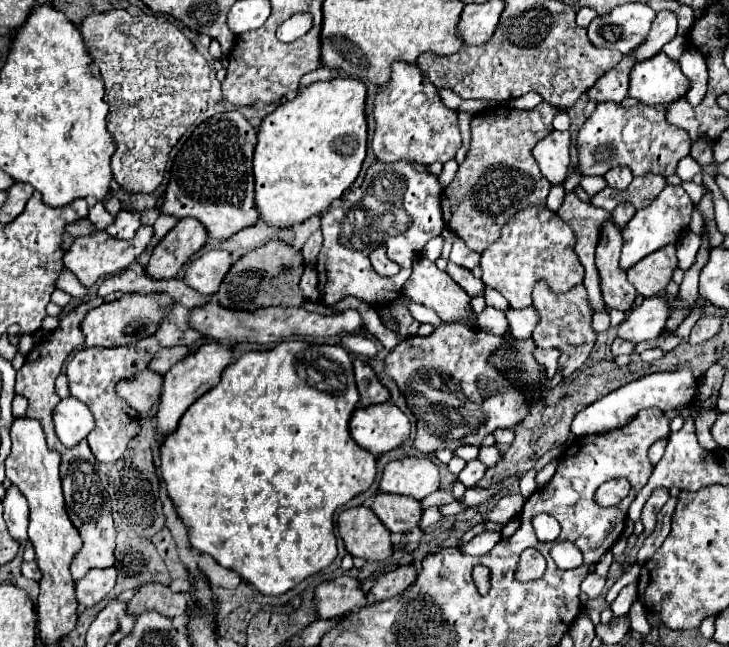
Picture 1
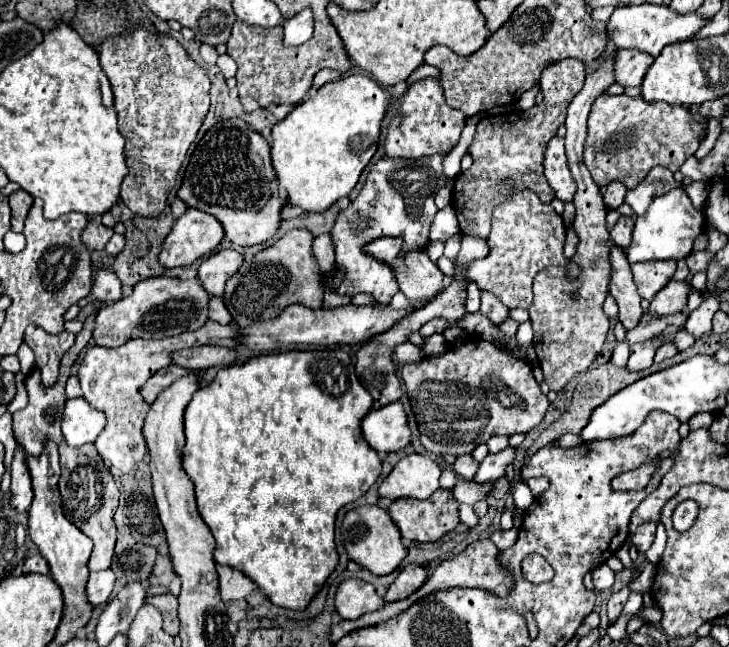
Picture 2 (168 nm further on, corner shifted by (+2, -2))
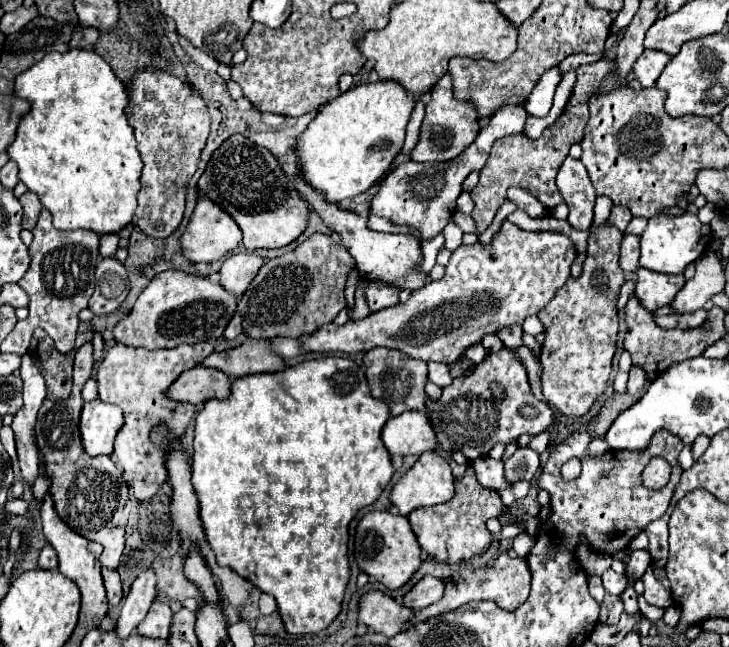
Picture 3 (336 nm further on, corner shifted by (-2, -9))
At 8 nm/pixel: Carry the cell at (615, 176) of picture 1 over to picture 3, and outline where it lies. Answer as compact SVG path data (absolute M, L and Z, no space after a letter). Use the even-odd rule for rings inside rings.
M614 205L608 221L624 233L624 231L626 231L626 227L628 227L628 223L630 223L630 219L632 219L632 213L630 213L626 207L616 207L616 205Z

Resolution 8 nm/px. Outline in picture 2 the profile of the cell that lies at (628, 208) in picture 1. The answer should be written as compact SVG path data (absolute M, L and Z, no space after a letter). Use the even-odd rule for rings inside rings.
M620 216L620 220L616 222L616 226L610 232L610 238L616 246L620 246L622 250L628 248L630 238L632 238L632 228L634 228L634 218L630 216Z

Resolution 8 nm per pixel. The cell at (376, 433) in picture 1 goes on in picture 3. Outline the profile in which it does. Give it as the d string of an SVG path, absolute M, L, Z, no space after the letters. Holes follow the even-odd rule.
M424 411L390 417L382 431L382 441L392 455L422 455L438 447L434 427Z

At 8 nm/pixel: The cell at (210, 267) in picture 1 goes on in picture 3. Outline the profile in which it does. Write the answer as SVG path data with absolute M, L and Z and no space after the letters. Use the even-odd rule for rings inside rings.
M232 253L220 269L220 283L234 295L242 295L262 265L264 257L256 253Z

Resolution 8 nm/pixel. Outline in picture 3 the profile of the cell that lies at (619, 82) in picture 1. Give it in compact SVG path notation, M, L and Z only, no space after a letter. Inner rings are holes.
M646 49L634 63L634 77L642 83L642 87L652 87L656 85L656 79L660 77L668 61L670 57L664 51Z

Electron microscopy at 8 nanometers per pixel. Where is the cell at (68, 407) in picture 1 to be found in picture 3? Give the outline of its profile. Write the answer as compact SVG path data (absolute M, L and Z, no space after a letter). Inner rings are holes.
M100 399L84 403L80 417L82 443L88 455L110 455L114 451L114 439L124 425L124 413L112 403Z

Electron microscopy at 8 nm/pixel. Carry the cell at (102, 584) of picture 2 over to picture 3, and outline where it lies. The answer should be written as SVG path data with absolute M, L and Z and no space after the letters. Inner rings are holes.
M102 569L102 577L104 577L106 593L108 593L108 603L118 605L122 601L122 595L124 595L118 571L116 569Z

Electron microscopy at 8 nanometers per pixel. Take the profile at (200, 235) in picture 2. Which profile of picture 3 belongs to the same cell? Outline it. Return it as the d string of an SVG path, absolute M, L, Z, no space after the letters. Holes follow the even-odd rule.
M200 197L196 203L196 209L192 213L192 219L182 235L182 251L184 257L190 259L192 263L214 263L222 259L226 253L234 251L242 241L242 231L238 223L212 199Z

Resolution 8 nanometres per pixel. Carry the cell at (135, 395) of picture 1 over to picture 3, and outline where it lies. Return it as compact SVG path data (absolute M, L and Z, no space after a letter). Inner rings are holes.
M198 365L198 367L184 371L180 379L172 383L168 395L172 395L172 399L188 401L188 403L202 407L208 399L228 397L230 385L232 385L232 379L226 373L216 371L212 367Z

